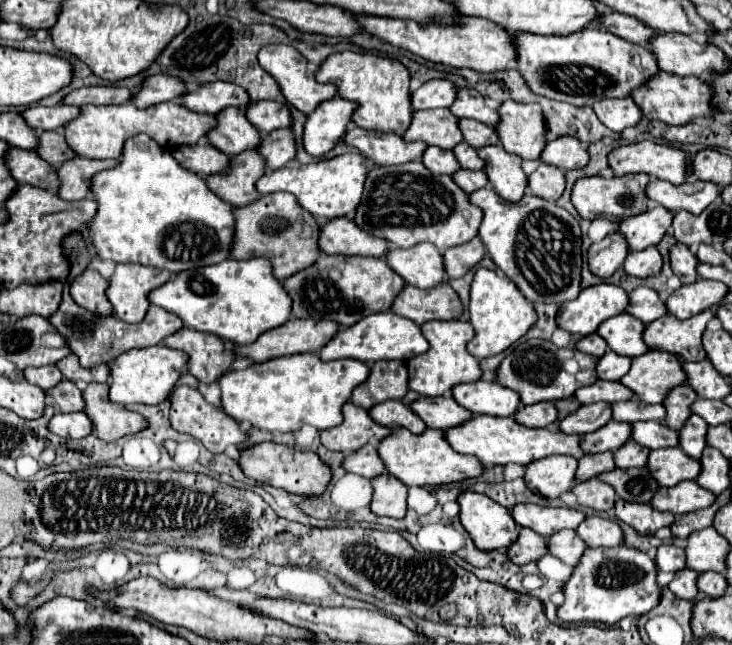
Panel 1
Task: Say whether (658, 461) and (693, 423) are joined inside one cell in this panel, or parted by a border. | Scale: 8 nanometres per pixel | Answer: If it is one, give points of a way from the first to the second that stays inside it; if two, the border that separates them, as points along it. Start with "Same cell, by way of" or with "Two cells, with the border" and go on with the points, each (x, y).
Two cells, with the border (678, 446), (685, 454), (687, 454), (687, 456), (698, 459)

